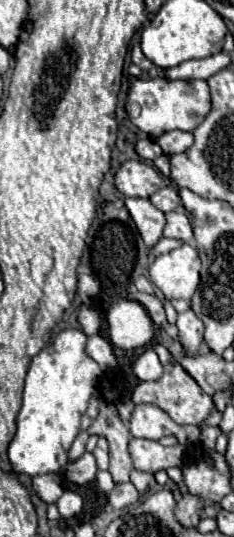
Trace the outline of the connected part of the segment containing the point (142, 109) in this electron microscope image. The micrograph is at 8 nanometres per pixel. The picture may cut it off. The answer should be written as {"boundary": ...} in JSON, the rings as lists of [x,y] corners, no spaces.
{"boundary":[[[139,77],[131,83],[129,93],[127,93],[127,101],[125,101],[125,111],[127,117],[131,119],[131,123],[147,133],[149,137],[157,139],[167,131],[195,131],[203,119],[207,117],[211,109],[209,103],[209,87],[207,81],[203,79],[195,79],[195,81],[173,81],[167,77]]]}

